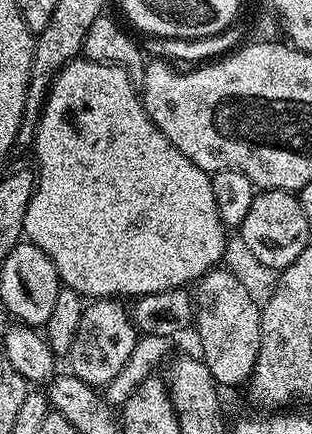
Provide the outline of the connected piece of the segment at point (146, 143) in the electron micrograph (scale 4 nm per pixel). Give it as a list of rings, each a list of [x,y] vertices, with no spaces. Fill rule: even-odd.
[[[76,58],[68,62],[55,75],[51,89],[47,91],[47,101],[39,124],[35,127],[34,152],[36,164],[34,167],[37,169],[35,193],[25,210],[23,234],[30,243],[45,250],[45,254],[49,254],[53,266],[57,266],[60,281],[66,287],[77,290],[80,296],[84,298],[127,298],[123,296],[138,298],[145,294],[164,292],[170,288],[187,288],[194,285],[205,273],[210,272],[222,261],[219,259],[222,258],[223,251],[227,248],[228,233],[217,214],[217,202],[213,202],[210,175],[205,170],[193,166],[193,162],[189,162],[189,158],[185,158],[185,154],[181,154],[181,150],[177,150],[177,146],[173,146],[173,142],[169,142],[169,138],[165,138],[165,134],[157,130],[157,126],[143,109],[143,102],[136,85],[132,84],[129,74],[121,66],[102,64],[86,58]]]

